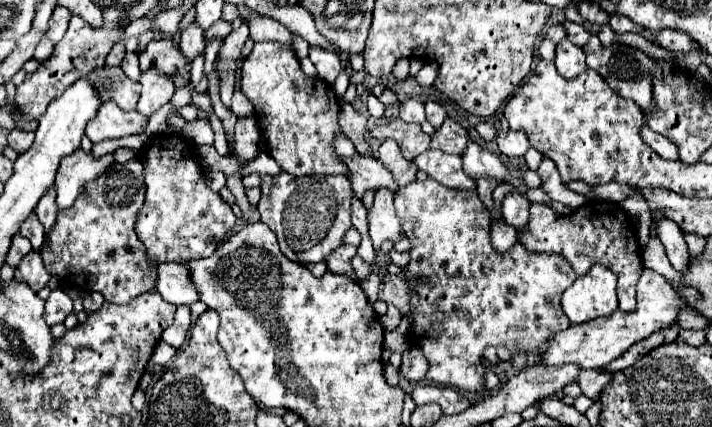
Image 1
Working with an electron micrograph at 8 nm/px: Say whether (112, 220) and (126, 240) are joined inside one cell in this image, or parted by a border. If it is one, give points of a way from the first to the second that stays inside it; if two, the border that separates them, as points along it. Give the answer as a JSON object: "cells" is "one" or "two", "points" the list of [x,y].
{"cells":"one","points":[[118,240]]}

